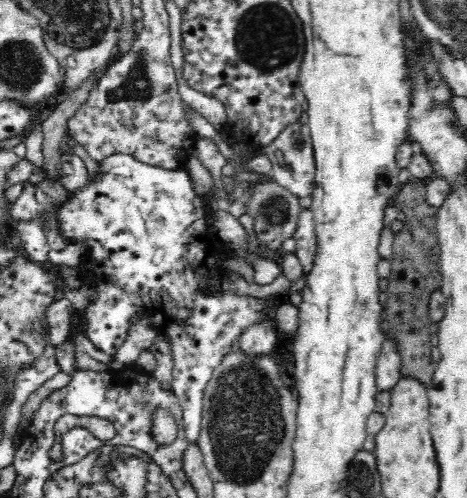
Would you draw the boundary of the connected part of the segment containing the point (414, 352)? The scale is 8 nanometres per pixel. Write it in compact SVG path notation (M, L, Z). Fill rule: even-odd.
M411 180L402 185L400 192L394 198L393 205L406 216L402 229L393 238L392 273L386 286L386 303L384 307L384 320L393 325L391 332L398 341L401 355L401 373L404 377L418 379L427 388L433 386L433 374L441 355L436 346L439 337L429 315L430 292L440 289L442 283L442 270L439 269L439 245L437 235L437 216L439 207L430 206L426 201L426 182Z

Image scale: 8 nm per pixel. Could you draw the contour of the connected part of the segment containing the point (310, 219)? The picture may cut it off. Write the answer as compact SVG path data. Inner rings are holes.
M311 208L300 212L293 239L296 241L295 253L300 259L303 271L308 274L314 268L318 242L318 239L316 239L316 225L314 225L314 213L312 213Z

